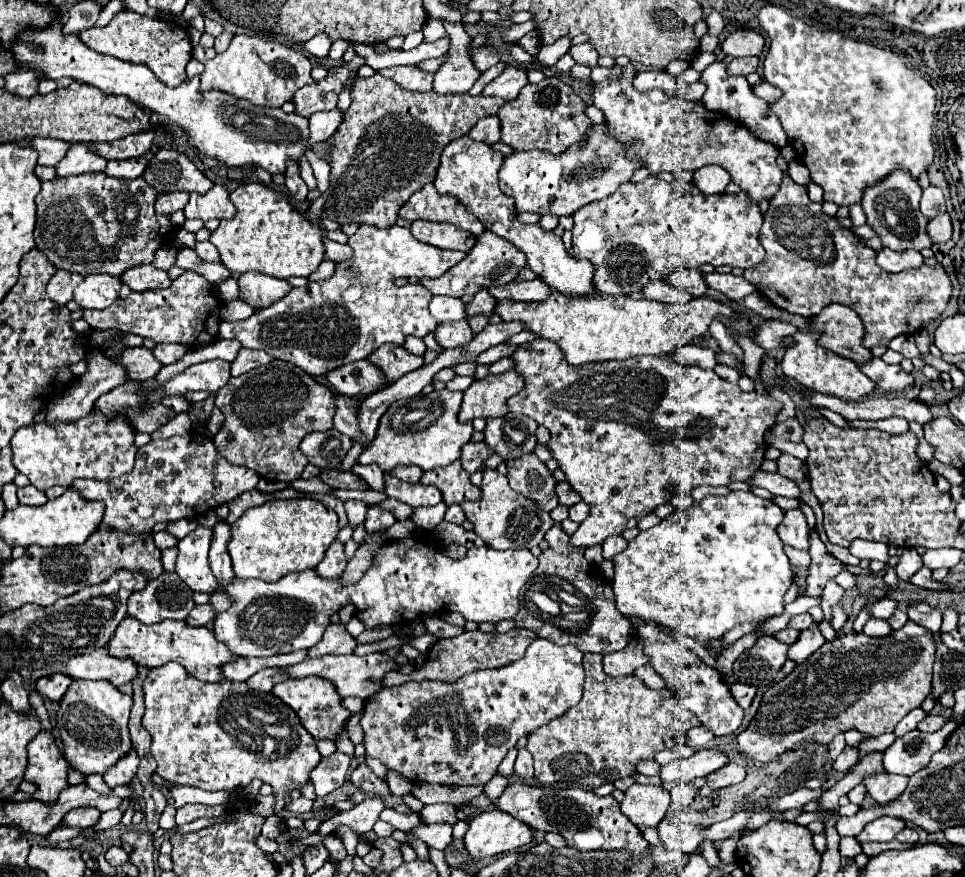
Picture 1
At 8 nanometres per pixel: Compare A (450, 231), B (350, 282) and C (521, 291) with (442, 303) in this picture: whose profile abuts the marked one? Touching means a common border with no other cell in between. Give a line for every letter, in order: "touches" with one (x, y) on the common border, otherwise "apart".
A: apart
B: touches (430, 312)
C: apart

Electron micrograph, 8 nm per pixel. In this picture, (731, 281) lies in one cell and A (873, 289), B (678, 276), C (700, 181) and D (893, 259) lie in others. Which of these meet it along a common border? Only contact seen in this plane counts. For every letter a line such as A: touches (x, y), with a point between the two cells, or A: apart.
A: touches (751, 282)
B: touches (705, 281)
C: apart
D: apart

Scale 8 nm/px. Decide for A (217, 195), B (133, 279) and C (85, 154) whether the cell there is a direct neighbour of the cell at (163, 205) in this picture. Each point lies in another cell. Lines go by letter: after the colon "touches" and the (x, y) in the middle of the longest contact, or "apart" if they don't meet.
A: touches (187, 201)
B: apart
C: apart

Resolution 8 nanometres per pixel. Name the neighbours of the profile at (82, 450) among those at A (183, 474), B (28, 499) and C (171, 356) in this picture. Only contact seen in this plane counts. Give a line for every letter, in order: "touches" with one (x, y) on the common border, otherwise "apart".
A: touches (109, 479)
B: touches (36, 488)
C: apart

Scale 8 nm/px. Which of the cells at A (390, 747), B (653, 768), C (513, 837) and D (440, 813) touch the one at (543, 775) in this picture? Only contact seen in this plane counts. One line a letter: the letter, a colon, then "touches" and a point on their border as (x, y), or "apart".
A: touches (569, 707)
B: touches (641, 761)
C: apart
D: apart

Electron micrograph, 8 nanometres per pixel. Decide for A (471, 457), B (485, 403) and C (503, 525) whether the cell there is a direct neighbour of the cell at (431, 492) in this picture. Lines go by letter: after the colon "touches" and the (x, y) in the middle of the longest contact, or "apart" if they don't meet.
A: apart
B: apart
C: apart

